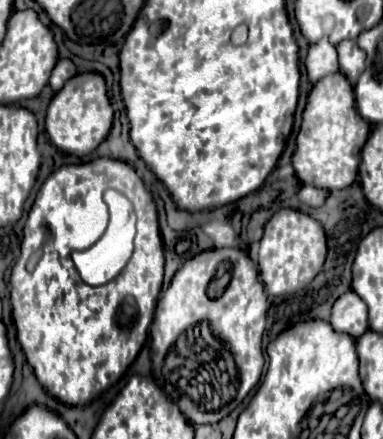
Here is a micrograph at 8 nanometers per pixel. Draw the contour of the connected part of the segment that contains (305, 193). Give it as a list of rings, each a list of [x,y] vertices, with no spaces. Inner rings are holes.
[[[302,186],[300,192],[298,192],[300,202],[304,202],[306,206],[312,206],[312,208],[320,208],[324,204],[326,196],[328,196],[326,190],[320,190],[320,188],[314,188],[314,186]]]

